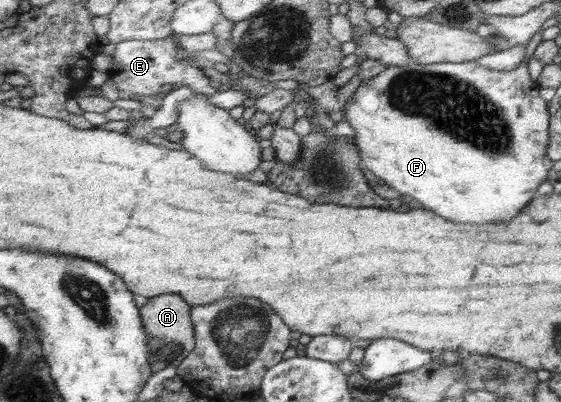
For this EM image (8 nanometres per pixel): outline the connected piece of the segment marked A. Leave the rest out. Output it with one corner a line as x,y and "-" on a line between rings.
173,294
148,298
142,306
141,316
149,335
150,364
155,372
169,365
178,366
197,345
194,322
190,315
192,309
193,306
185,303
182,297

